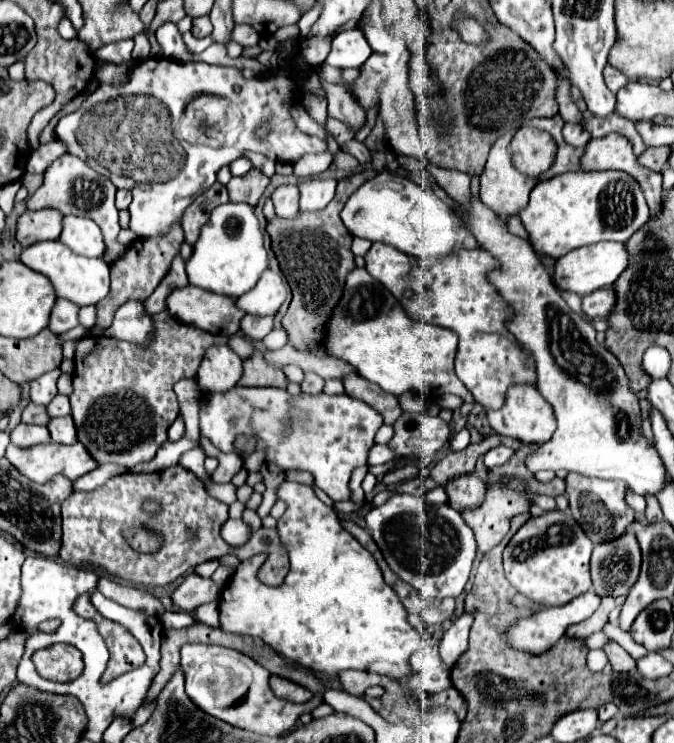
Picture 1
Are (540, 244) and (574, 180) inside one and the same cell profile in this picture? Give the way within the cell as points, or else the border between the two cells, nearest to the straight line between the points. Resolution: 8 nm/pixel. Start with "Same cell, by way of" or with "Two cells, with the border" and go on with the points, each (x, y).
Same cell, by way of (543, 241), (574, 215)

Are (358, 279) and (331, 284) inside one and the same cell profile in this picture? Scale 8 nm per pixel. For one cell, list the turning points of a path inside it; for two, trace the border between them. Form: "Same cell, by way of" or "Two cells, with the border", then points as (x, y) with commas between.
Two cells, with the border (333, 356), (330, 352), (327, 352), (327, 345), (325, 344), (328, 323), (332, 320), (336, 305), (339, 305), (342, 298), (347, 276), (356, 268)

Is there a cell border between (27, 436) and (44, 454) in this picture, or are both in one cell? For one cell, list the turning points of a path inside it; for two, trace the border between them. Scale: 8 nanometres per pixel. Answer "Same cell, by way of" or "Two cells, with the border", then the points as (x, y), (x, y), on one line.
Two cells, with the border (11, 442), (14, 445), (16, 445), (17, 448), (22, 449), (29, 449), (34, 447), (34, 445), (48, 444), (49, 442), (52, 442)

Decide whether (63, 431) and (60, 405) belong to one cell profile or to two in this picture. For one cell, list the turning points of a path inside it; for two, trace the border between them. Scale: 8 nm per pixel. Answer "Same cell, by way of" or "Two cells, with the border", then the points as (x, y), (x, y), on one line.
Two cells, with the border (51, 418), (65, 417), (66, 415), (71, 415)

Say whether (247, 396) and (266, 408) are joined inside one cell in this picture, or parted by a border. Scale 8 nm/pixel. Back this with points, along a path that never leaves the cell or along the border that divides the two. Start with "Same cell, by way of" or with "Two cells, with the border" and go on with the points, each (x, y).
Same cell, by way of (257, 400)

